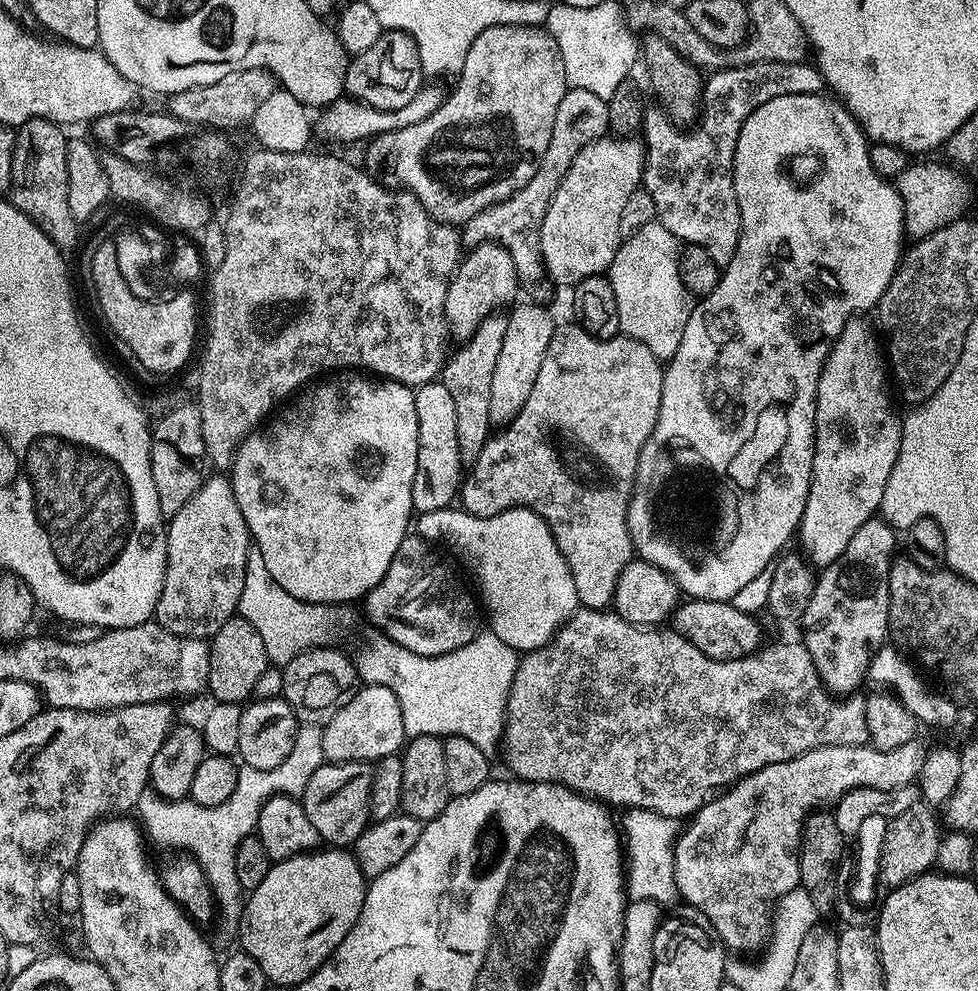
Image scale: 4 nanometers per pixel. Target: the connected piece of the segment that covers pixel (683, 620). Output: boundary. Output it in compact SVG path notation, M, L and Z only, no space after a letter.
M688 598L674 614L674 628L712 660L741 660L756 655L762 648L758 620L755 615L743 613L726 600Z

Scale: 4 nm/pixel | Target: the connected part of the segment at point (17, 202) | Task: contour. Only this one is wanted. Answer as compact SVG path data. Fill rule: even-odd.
M27 120L19 125L16 132L10 202L33 220L56 243L57 248L69 250L68 248L74 247L80 240L81 225L74 218L74 214L70 214L70 202L66 202L66 150L69 137L64 136L64 132L65 129L61 125L49 120Z

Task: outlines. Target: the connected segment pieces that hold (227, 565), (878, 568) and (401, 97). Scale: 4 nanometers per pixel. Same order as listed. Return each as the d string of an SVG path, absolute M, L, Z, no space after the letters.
M224 474L216 475L220 476L209 475L198 494L194 494L194 498L190 498L190 502L186 502L186 506L167 521L166 578L154 613L155 623L162 625L170 634L202 641L222 630L222 626L237 615L246 572L246 554L250 547L248 527L242 518L242 510L238 510L231 479Z
M873 518L862 522L862 526L858 526L854 538L850 538L850 546L846 546L842 555L819 573L814 586L814 594L810 598L810 606L806 606L802 627L808 633L802 637L802 643L808 649L810 658L829 687L829 691L834 694L855 693L859 689L856 687L862 682L865 683L874 650L889 639L890 590L888 583L890 582L892 561L897 555L896 536L898 536L897 529L883 518Z
M384 30L369 50L357 53L344 72L344 92L354 101L377 109L393 112L410 102L425 87L426 77L418 58L416 44L404 32Z

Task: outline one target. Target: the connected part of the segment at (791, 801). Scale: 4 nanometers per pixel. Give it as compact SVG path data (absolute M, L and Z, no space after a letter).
M869 743L822 746L751 772L727 790L713 795L685 823L688 824L685 828L683 825L676 838L672 861L679 899L710 918L725 949L732 951L733 948L736 954L759 953L769 943L772 934L774 905L790 894L790 890L800 887L800 835L809 812L821 806L835 805L836 801L855 788L894 790L916 784L922 765L922 753L916 747L915 743L898 746L898 750L878 750Z

